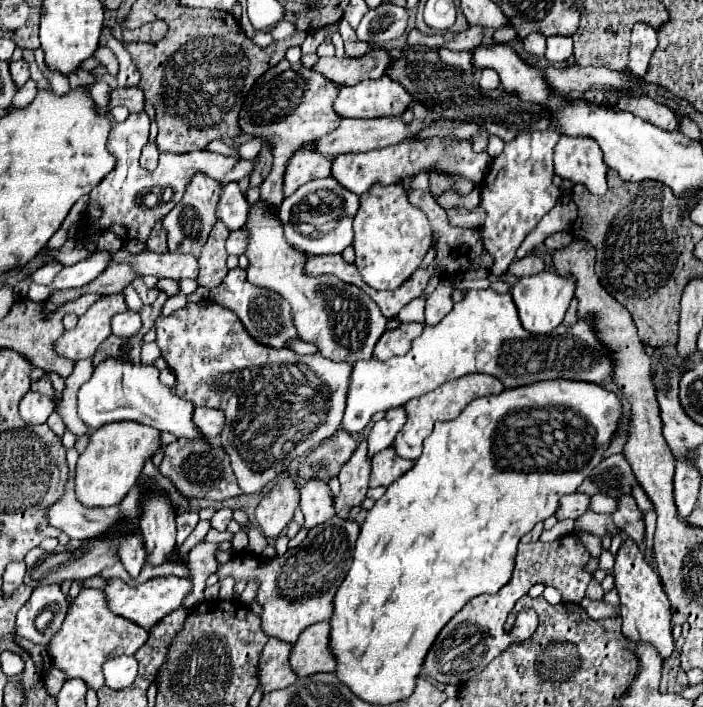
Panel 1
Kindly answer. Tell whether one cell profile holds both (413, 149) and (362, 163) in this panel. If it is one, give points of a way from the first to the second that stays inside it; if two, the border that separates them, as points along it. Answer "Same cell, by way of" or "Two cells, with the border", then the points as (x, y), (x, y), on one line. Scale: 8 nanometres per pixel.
Same cell, by way of (402, 150), (390, 158)

